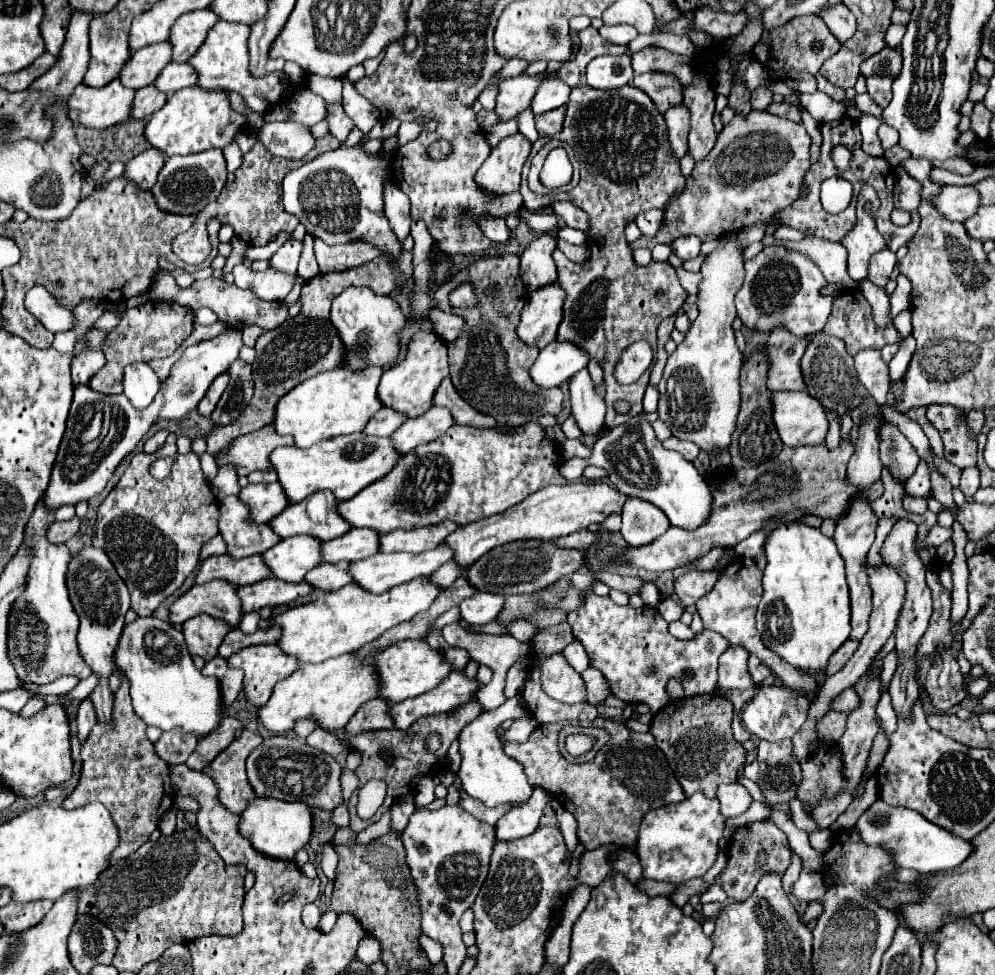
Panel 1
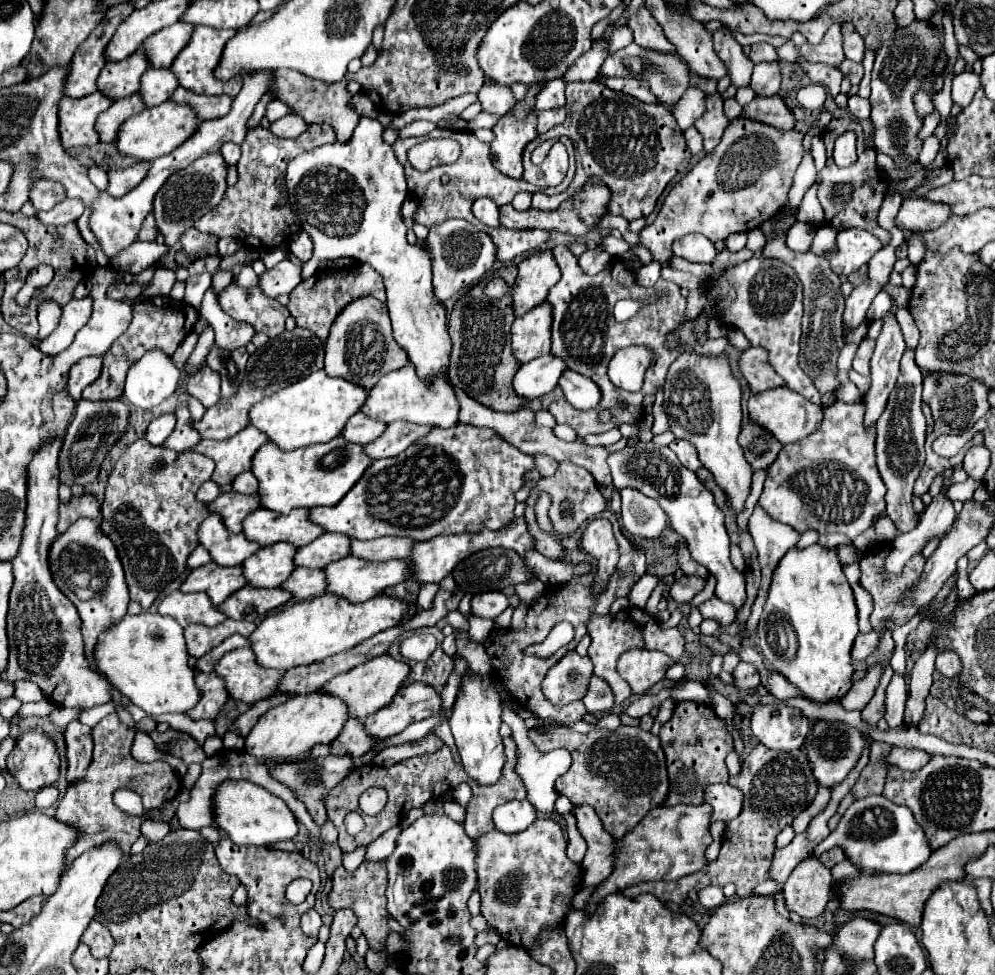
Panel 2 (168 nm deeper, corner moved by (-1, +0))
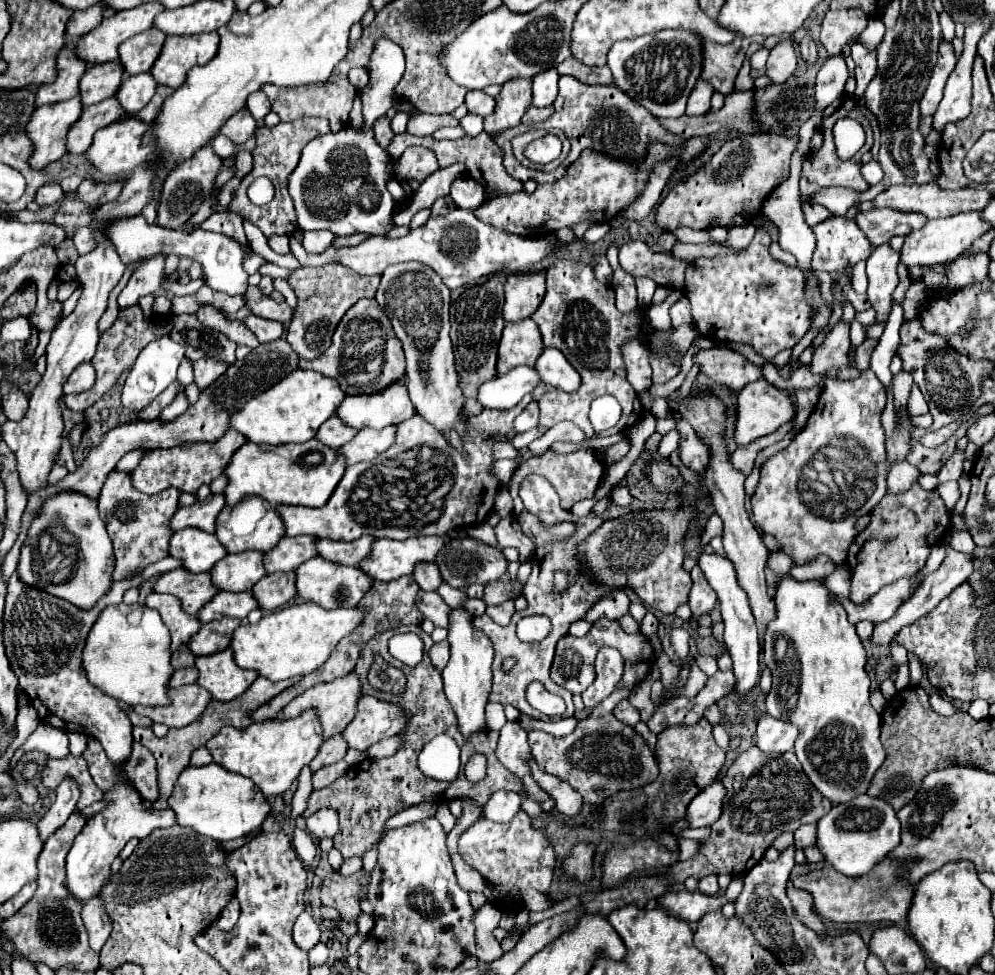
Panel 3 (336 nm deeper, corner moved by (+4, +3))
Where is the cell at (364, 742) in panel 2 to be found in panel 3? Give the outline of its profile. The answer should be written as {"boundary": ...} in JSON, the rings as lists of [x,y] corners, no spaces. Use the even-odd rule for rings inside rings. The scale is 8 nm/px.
{"boundary":[[[336,734],[334,738],[326,740],[326,742],[320,746],[316,758],[310,762],[310,770],[316,772],[316,770],[320,770],[320,768],[324,768],[324,766],[330,766],[330,764],[340,762],[340,760],[344,758],[346,750],[348,750],[346,742],[342,742],[342,736]]]}

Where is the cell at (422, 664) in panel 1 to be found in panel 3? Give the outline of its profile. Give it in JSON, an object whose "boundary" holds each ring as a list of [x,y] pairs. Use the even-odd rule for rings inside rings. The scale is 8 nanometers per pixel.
{"boundary":[[[346,674],[346,678],[336,678],[334,682],[328,684],[320,684],[320,686],[312,686],[310,690],[306,690],[306,694],[300,694],[298,698],[294,698],[276,718],[278,720],[288,720],[288,718],[296,718],[300,716],[304,710],[314,710],[320,724],[322,724],[322,736],[324,740],[332,738],[334,734],[340,734],[346,724],[354,718],[354,710],[356,710],[356,702],[362,696],[360,692],[360,682],[356,678],[356,674]]]}

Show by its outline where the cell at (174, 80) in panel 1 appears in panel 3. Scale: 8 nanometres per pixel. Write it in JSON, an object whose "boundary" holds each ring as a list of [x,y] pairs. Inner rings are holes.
{"boundary":[[[148,72],[138,74],[138,76],[126,76],[118,88],[116,98],[126,112],[134,114],[150,102],[156,86],[158,84],[154,84],[154,78],[150,78]]]}

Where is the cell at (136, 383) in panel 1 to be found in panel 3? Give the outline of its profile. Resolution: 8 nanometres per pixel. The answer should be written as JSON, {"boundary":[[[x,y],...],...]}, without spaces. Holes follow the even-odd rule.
{"boundary":[[[162,336],[160,340],[150,342],[140,352],[140,356],[136,358],[136,362],[134,362],[126,382],[124,382],[122,396],[120,396],[122,406],[130,408],[130,410],[146,408],[158,394],[162,394],[176,380],[176,372],[178,372],[178,366],[180,366],[182,358],[184,358],[182,346],[178,346],[178,342],[174,342],[170,336]]]}

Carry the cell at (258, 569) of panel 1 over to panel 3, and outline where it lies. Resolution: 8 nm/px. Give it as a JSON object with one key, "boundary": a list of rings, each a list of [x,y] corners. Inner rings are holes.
{"boundary":[[[170,570],[170,572],[166,572],[166,574],[162,574],[162,576],[158,578],[158,582],[154,584],[152,592],[176,596],[176,598],[180,600],[180,604],[182,604],[182,610],[186,610],[186,614],[196,616],[198,610],[200,610],[200,608],[214,596],[214,592],[218,592],[218,590],[214,590],[208,572],[206,572],[206,574],[186,574],[186,570]]]}

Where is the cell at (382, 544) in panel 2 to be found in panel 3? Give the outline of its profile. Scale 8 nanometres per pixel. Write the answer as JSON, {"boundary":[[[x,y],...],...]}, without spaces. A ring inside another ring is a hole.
{"boundary":[[[328,538],[316,540],[316,554],[326,558],[328,562],[344,564],[344,566],[358,566],[362,558],[370,552],[370,542],[374,538],[356,538],[352,542],[330,542]]]}

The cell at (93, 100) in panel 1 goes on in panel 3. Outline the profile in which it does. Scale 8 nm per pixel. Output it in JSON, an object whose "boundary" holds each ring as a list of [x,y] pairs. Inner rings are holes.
{"boundary":[[[78,96],[54,106],[40,106],[32,112],[24,126],[32,142],[32,156],[28,160],[32,170],[42,170],[66,154],[66,130],[78,120],[78,114],[82,114]]]}

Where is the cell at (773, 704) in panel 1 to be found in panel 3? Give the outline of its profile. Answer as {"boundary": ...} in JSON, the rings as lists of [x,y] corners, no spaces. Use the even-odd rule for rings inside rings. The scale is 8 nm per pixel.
{"boundary":[[[770,714],[758,720],[756,728],[756,744],[760,750],[768,754],[784,754],[794,748],[794,740],[798,730],[786,722],[770,718]]]}

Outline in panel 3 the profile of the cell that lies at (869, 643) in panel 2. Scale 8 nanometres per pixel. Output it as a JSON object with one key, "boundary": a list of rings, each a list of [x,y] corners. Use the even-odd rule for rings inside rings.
{"boundary":[[[946,544],[946,558],[944,558],[944,562],[940,564],[940,568],[938,568],[934,574],[930,574],[930,578],[926,578],[926,582],[922,582],[922,584],[918,586],[918,590],[912,594],[912,598],[898,608],[896,616],[892,616],[892,618],[886,620],[886,622],[876,624],[874,634],[872,634],[872,642],[876,642],[876,644],[888,644],[888,642],[892,640],[892,636],[898,634],[898,630],[902,630],[902,628],[904,628],[906,624],[910,624],[910,622],[916,622],[918,616],[922,616],[922,614],[934,610],[934,606],[938,606],[938,602],[940,602],[942,598],[946,598],[946,594],[950,594],[956,586],[960,586],[962,582],[966,582],[966,578],[970,576],[972,570],[974,570],[974,556],[972,556],[972,554],[964,554],[964,552],[954,552],[954,550],[948,548],[948,544]]]}

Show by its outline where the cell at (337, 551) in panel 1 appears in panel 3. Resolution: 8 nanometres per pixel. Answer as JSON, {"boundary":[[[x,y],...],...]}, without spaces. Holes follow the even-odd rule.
{"boundary":[[[282,538],[264,554],[264,568],[268,574],[290,572],[312,556],[316,556],[314,538]]]}

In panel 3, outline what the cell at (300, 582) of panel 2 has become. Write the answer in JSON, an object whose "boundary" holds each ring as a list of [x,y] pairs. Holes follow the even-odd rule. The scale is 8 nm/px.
{"boundary":[[[294,572],[290,574],[266,574],[252,586],[252,596],[260,610],[276,610],[294,598]]]}

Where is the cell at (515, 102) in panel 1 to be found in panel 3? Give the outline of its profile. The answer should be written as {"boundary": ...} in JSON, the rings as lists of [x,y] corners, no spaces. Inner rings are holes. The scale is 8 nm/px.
{"boundary":[[[472,90],[472,92],[468,92],[468,94],[466,94],[464,104],[466,104],[468,112],[472,112],[472,114],[478,114],[478,116],[486,118],[488,114],[492,114],[492,110],[494,110],[494,104],[496,104],[496,102],[494,102],[494,98],[492,98],[492,96],[488,96],[488,94],[484,94],[484,92],[478,92],[478,90]]]}

